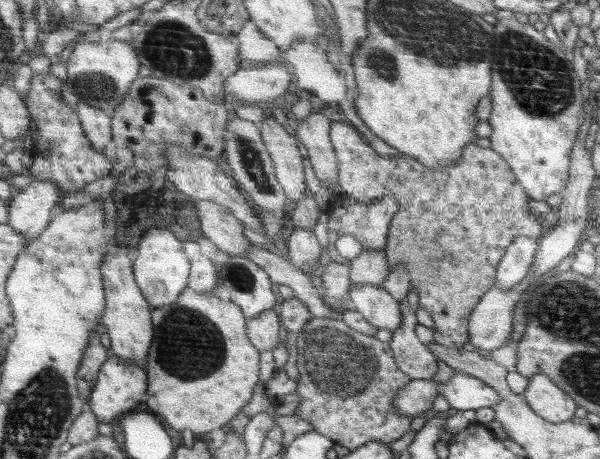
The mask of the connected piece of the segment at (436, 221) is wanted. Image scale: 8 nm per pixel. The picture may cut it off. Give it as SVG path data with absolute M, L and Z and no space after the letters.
M339 121L333 122L330 125L330 141L335 151L335 157L337 157L337 169L339 169L337 179L339 179L339 185L343 188L343 192L351 196L355 202L361 202L361 204L371 204L371 202L375 202L377 198L383 198L383 196L393 196L393 198L397 200L399 210L398 213L393 215L389 242L386 243L385 248L387 264L389 264L390 269L393 269L393 266L397 266L397 264L401 264L401 266L407 268L407 272L409 272L410 275L410 282L418 290L418 308L427 310L429 316L431 316L431 320L433 320L434 342L445 346L445 348L457 348L457 350L468 347L469 317L484 294L494 286L497 267L505 256L505 250L517 237L527 237L538 241L541 237L545 236L541 222L537 222L537 216L531 214L531 210L529 210L529 194L524 189L524 186L521 185L521 182L515 180L512 167L508 165L505 158L501 157L501 154L491 149L491 147L484 148L479 145L475 146L475 144L469 144L469 146L461 152L461 158L457 158L453 166L445 166L445 168L441 168L441 166L429 168L429 166L421 164L416 158L403 153L399 153L399 155L395 155L394 157L381 156L367 143L356 128L353 128L353 125Z

